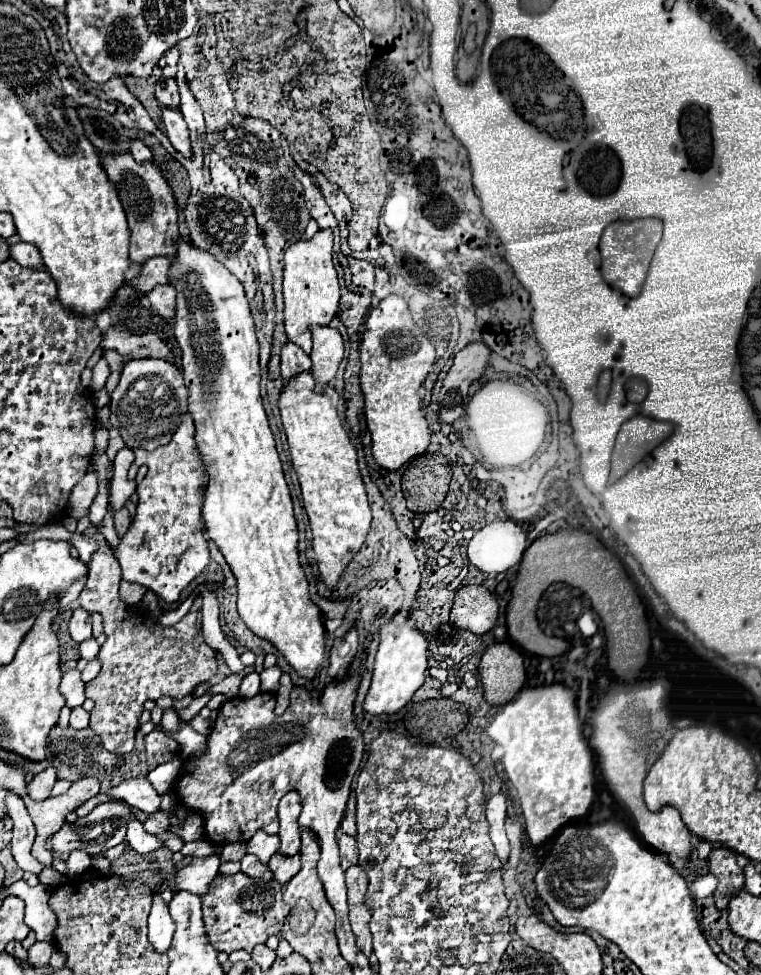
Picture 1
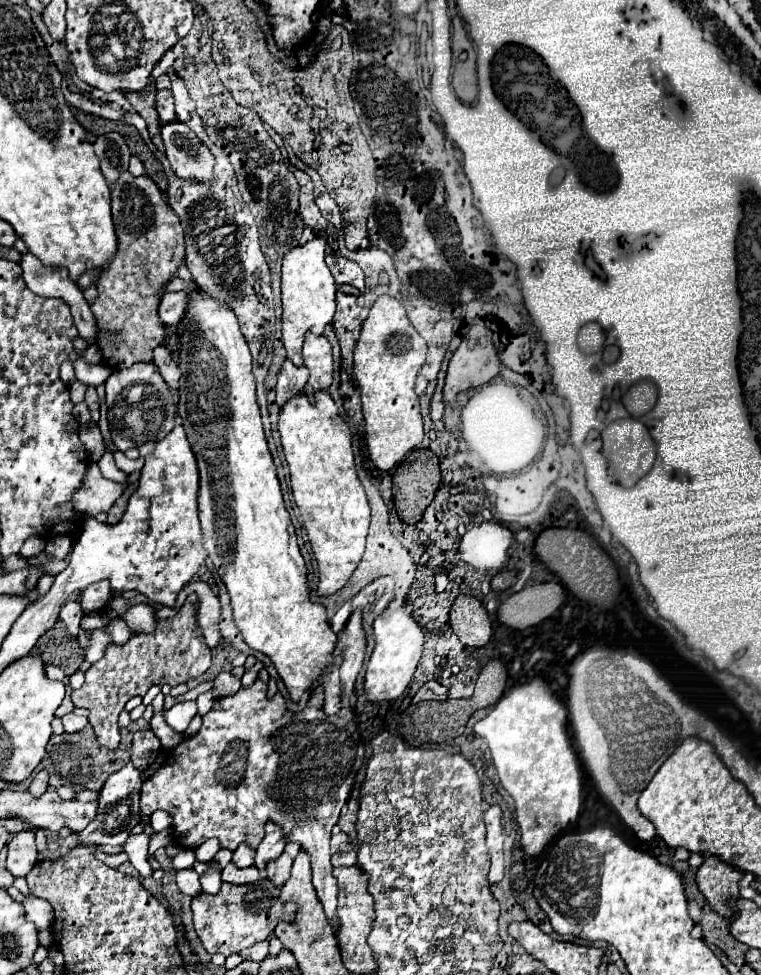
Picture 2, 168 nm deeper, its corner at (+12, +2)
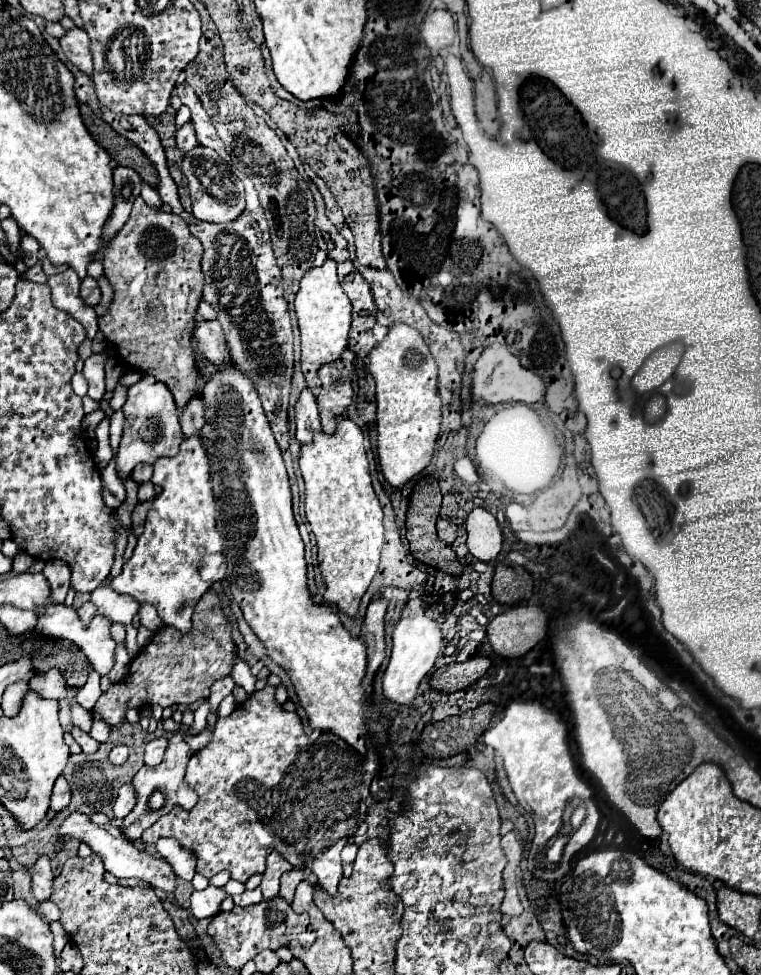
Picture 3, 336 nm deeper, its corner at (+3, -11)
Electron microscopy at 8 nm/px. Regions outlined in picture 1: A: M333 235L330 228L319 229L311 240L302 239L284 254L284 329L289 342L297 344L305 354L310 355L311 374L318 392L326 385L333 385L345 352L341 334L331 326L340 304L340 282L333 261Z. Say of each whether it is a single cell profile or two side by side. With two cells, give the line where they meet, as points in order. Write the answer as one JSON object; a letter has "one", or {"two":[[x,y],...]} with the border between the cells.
{"A":{"two":[[330,326],[315,324],[310,329],[310,355]]}}

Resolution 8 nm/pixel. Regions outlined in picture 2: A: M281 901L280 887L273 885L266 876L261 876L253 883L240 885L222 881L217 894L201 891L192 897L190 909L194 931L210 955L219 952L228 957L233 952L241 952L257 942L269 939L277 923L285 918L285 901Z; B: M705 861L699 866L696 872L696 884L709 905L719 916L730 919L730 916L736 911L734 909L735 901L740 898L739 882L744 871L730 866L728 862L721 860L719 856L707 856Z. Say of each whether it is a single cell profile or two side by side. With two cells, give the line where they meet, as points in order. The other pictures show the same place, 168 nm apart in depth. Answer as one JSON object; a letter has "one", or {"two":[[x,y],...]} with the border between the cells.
{"A":"one","B":"one"}

